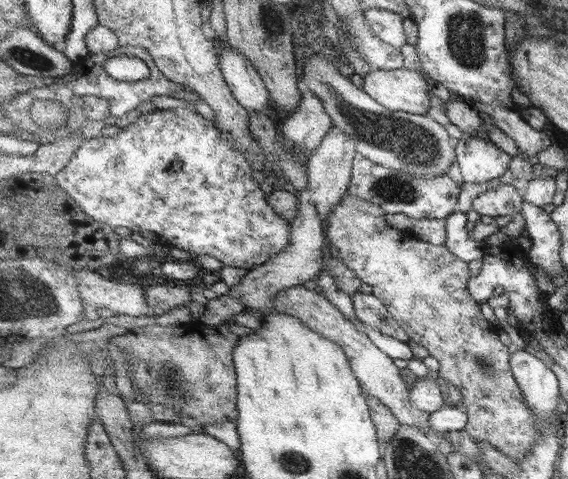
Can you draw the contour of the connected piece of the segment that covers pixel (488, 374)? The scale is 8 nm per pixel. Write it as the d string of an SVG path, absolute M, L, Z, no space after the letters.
M348 191L341 204L337 204L337 208L330 212L326 232L329 244L337 248L339 257L357 273L362 282L373 288L374 296L387 306L408 332L410 340L425 347L439 362L439 370L434 375L453 384L462 396L461 406L468 413L465 431L476 441L489 443L509 458L521 462L541 437L540 424L512 371L511 346L499 340L497 327L483 316L480 302L469 294L467 282L473 274L468 262L455 256L445 245L424 242L411 231L389 226L385 214L381 206L375 206L359 196L351 196Z

